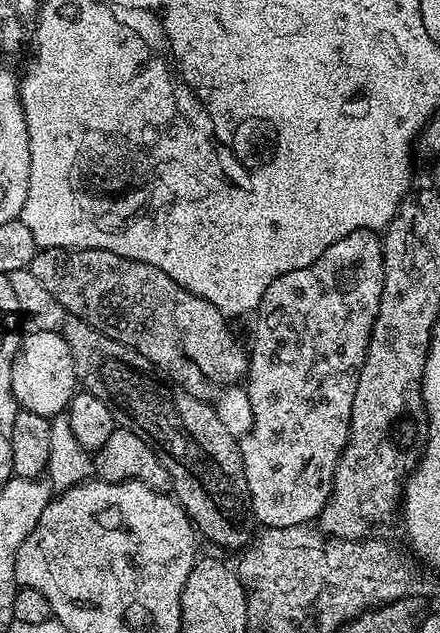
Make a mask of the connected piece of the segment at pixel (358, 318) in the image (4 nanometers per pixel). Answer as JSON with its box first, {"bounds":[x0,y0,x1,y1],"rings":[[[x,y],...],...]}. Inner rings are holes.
{"bounds":[240,231,384,528],"rings":[[[353,231],[348,233],[348,237],[340,237],[340,241],[328,245],[328,249],[324,249],[324,253],[320,253],[320,257],[312,261],[312,265],[304,269],[292,269],[292,273],[284,273],[276,277],[272,285],[268,285],[256,312],[258,324],[254,327],[254,348],[251,346],[248,351],[248,374],[244,380],[244,388],[248,400],[251,401],[252,425],[250,431],[240,439],[244,473],[250,494],[250,509],[254,513],[255,520],[263,528],[313,524],[326,502],[330,500],[330,494],[334,492],[334,474],[338,468],[338,459],[350,439],[350,418],[352,417],[352,401],[356,397],[358,370],[364,365],[366,350],[370,345],[370,334],[380,309],[383,289],[384,257],[382,241],[379,232],[376,231]]]}

